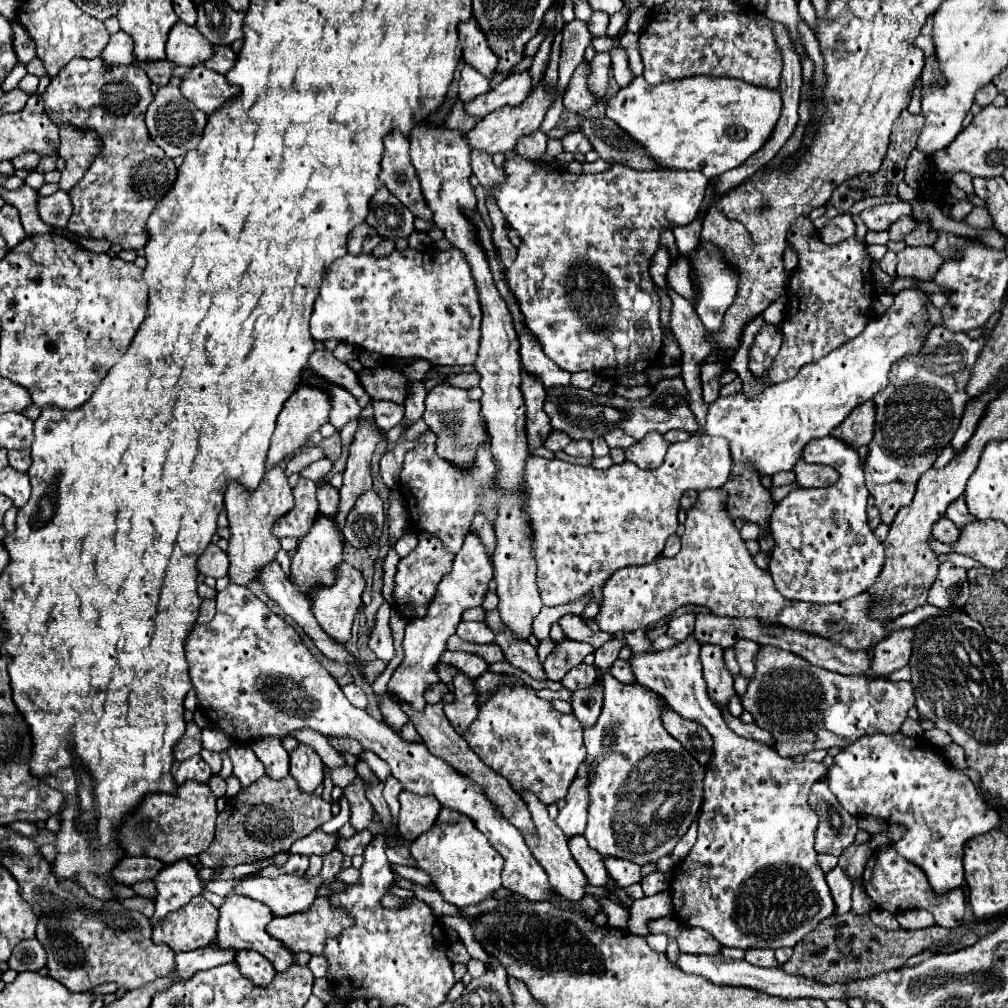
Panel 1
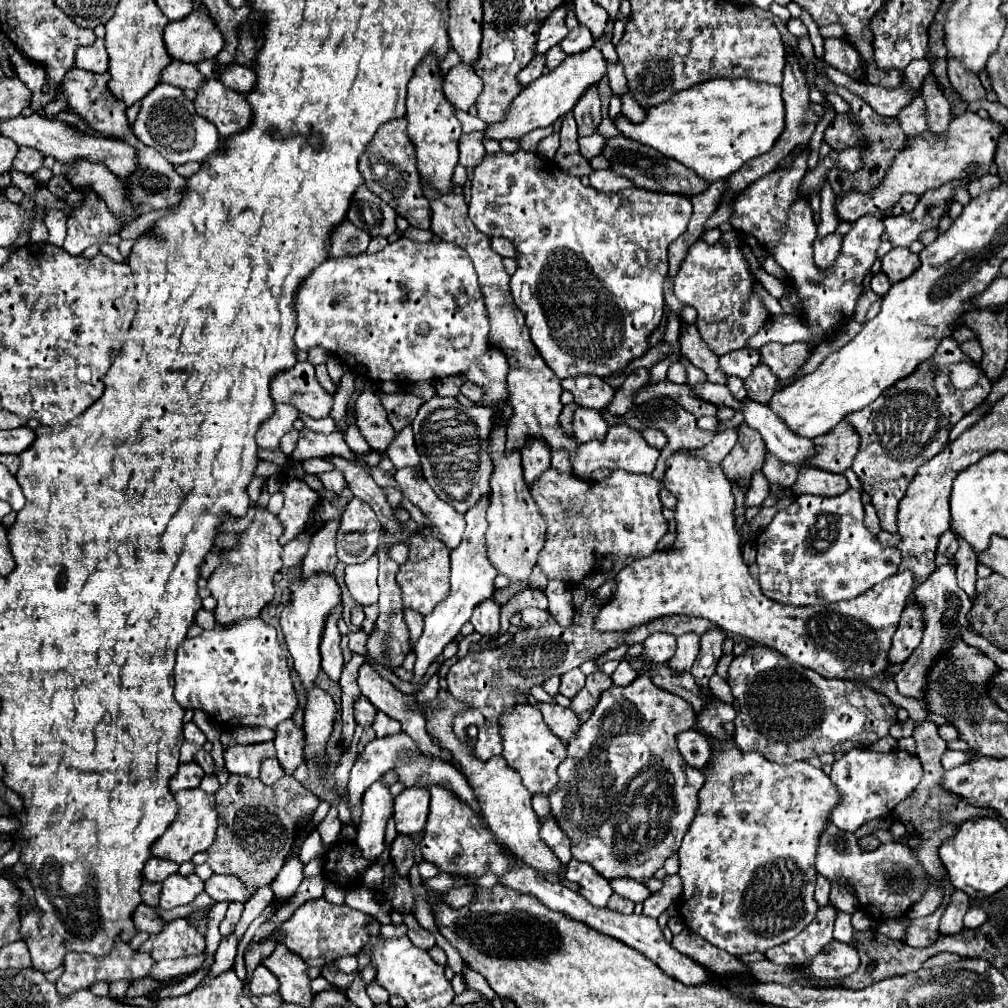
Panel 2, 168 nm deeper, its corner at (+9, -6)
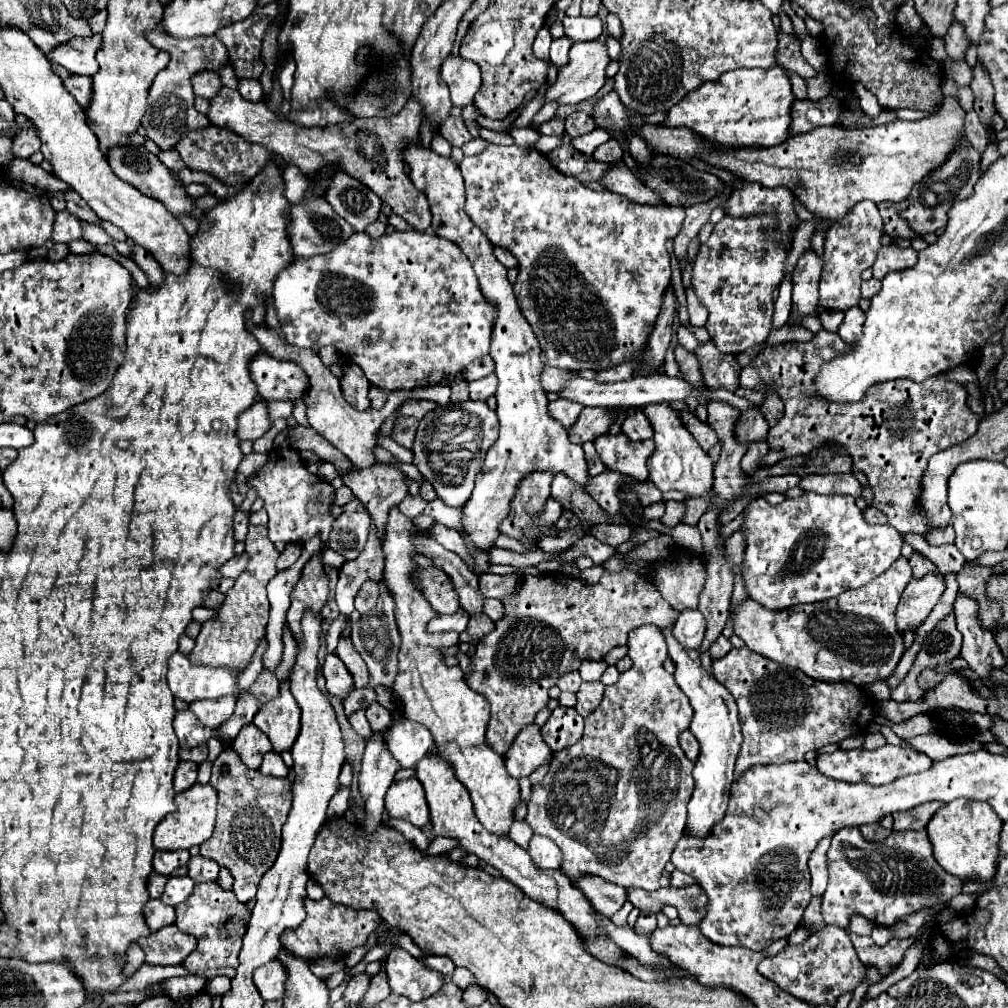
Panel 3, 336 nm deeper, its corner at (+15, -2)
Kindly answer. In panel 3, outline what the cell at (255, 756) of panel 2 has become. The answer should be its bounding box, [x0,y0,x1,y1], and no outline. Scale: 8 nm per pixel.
[231,724,271,770]

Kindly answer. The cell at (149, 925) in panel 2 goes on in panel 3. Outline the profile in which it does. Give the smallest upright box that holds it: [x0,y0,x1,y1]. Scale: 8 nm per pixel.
[143,900,175,932]

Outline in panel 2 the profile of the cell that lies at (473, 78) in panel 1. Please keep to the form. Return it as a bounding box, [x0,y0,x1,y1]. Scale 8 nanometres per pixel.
[445,62,483,110]

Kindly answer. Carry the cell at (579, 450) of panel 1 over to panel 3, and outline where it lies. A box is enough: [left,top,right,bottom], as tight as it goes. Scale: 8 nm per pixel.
[593,432,655,482]

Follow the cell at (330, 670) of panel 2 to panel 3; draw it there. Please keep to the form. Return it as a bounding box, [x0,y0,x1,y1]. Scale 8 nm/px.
[321,654,353,700]

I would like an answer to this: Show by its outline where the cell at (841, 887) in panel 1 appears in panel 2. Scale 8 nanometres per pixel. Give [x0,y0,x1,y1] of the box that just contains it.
[833,912,855,944]

